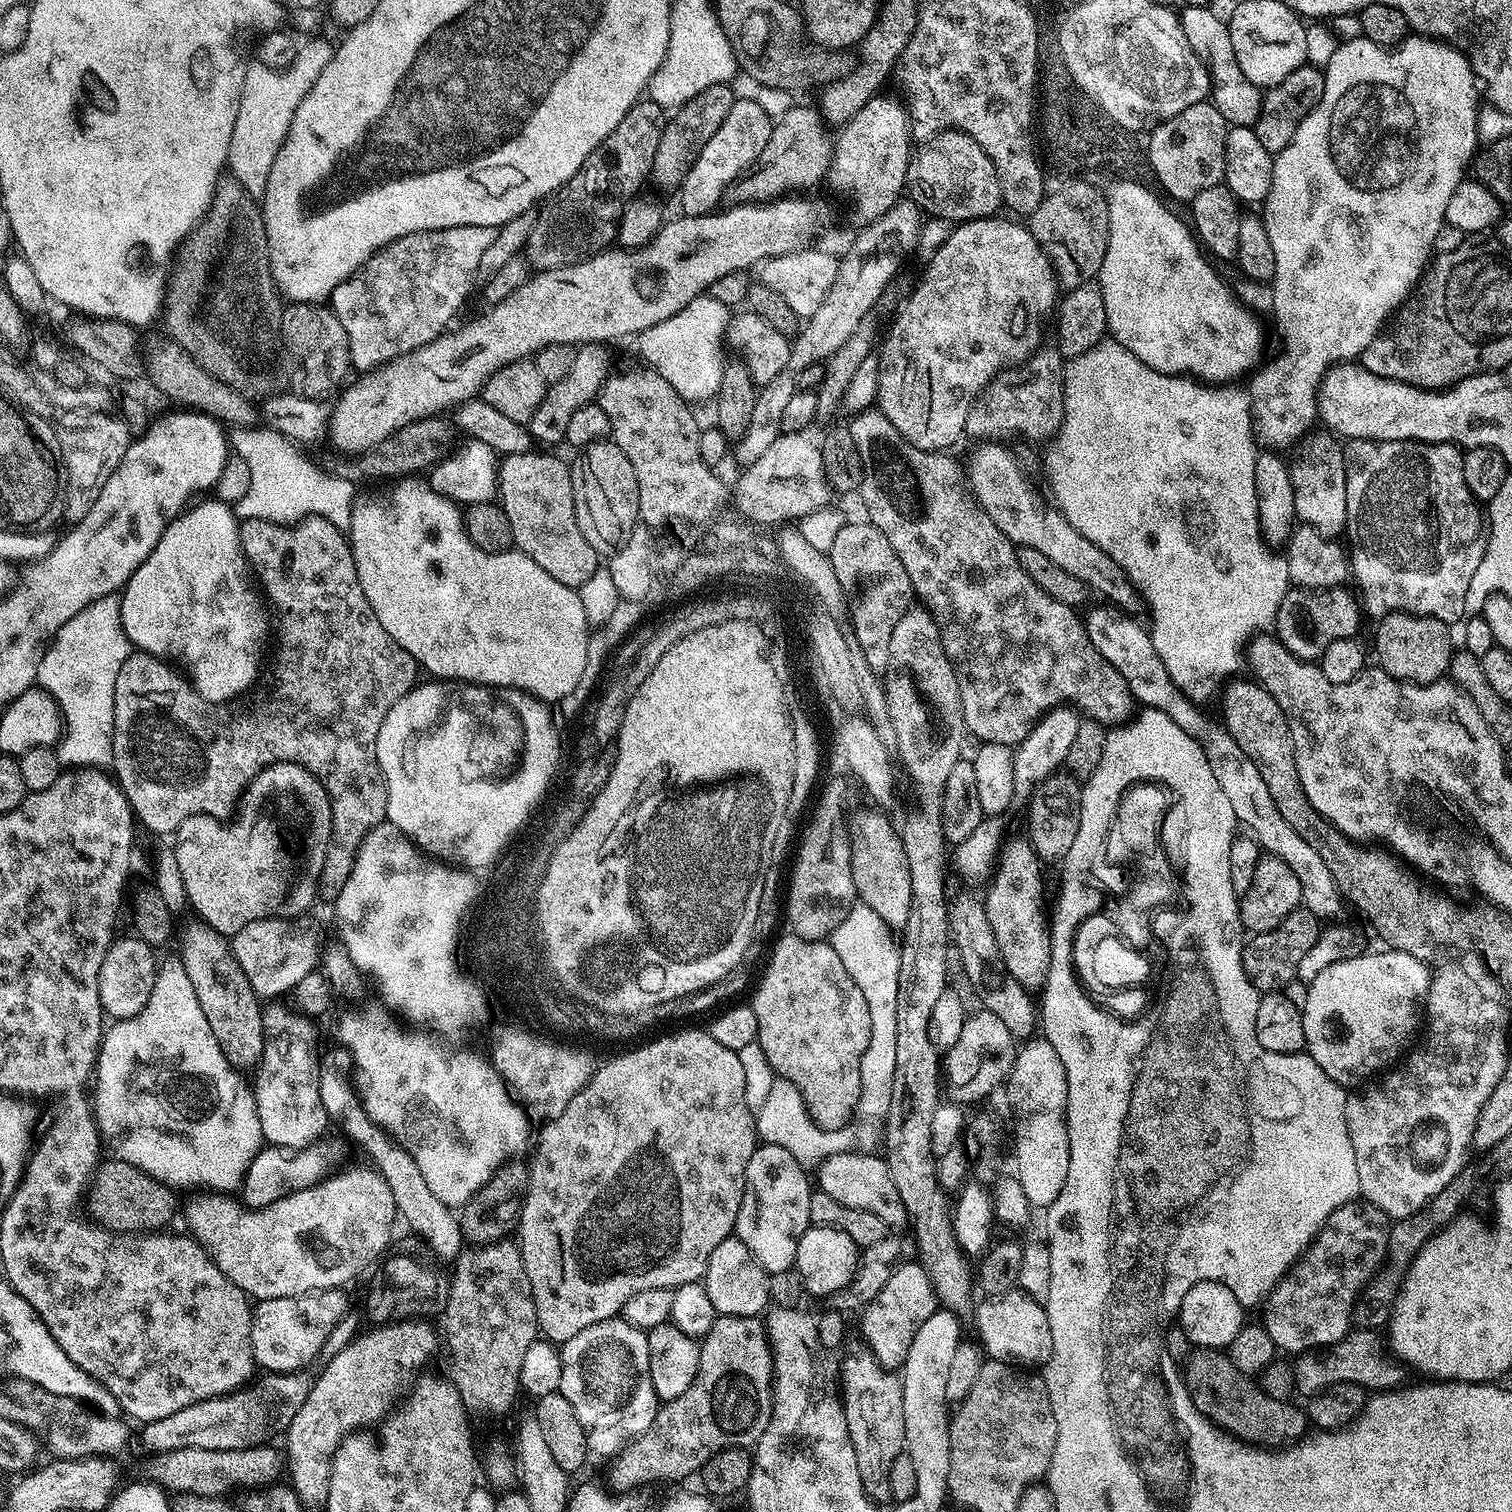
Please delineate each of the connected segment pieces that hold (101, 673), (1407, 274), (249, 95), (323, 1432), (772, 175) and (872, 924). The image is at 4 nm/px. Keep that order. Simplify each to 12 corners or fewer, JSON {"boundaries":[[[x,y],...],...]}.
{"boundaries":[[[110,595],[49,644],[37,683],[66,768],[113,760],[114,685],[132,651]],[[1338,44],[1262,205],[1252,435],[1412,295],[1478,152],[1457,47]],[[333,41],[286,69],[249,63],[227,171],[263,197],[294,110]],[[402,1320],[357,1335],[311,1381],[286,1433],[305,1510],[328,1505],[336,1448],[380,1421],[434,1338]],[[815,107],[773,123],[726,196],[767,205],[823,181],[833,137]],[[857,902],[830,937],[870,1010],[860,1105],[888,1113],[900,946]]]}

